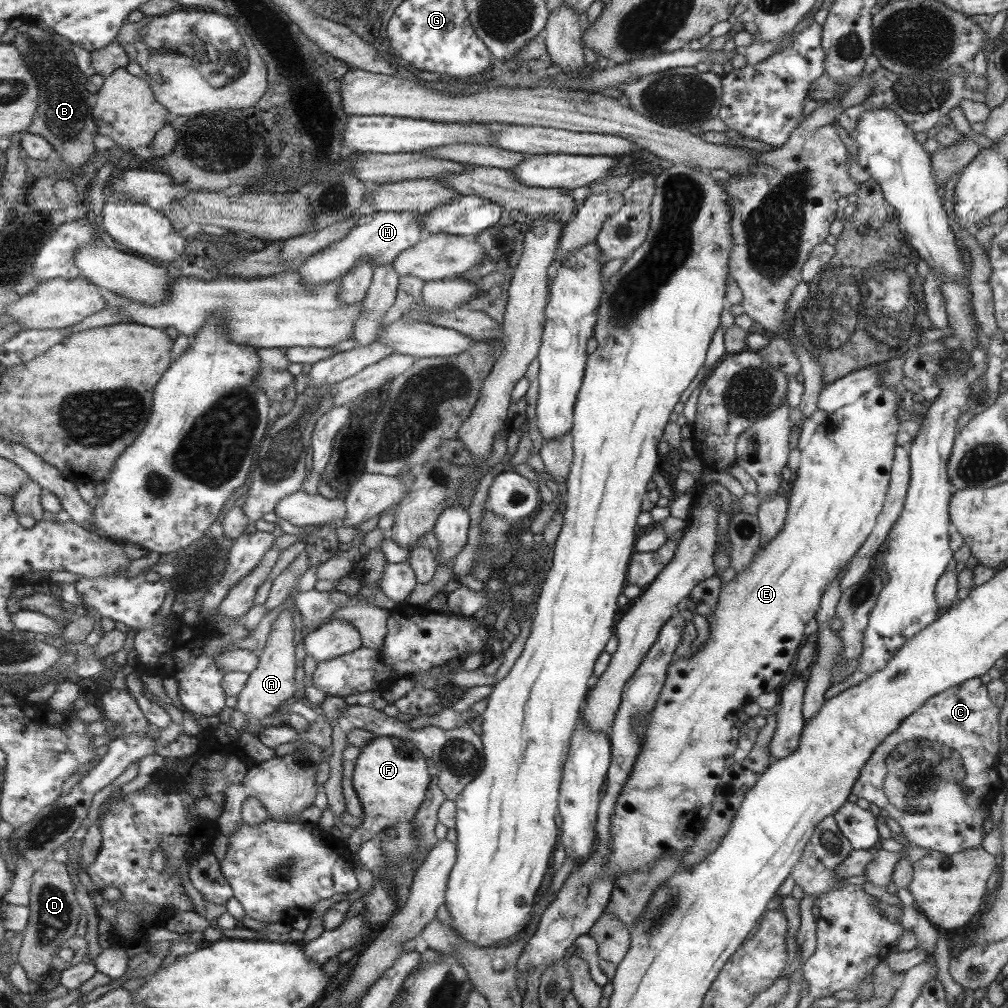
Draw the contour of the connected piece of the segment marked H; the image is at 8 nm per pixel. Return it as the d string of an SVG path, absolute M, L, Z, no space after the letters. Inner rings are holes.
M458 196L420 216L408 212L381 212L362 216L356 225L341 240L322 249L317 256L309 258L298 271L310 287L322 287L345 276L361 259L369 259L374 268L393 263L404 251L419 243L426 235L447 233L464 238L476 237L488 228L495 228L504 209L486 198Z

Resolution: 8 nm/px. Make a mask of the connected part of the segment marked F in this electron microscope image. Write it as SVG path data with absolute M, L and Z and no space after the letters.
M374 736L368 745L361 749L354 769L353 784L361 799L365 816L363 823L347 839L351 856L358 858L359 846L372 840L374 834L389 831L397 824L414 821L425 802L431 779L428 761L412 741L394 736Z

